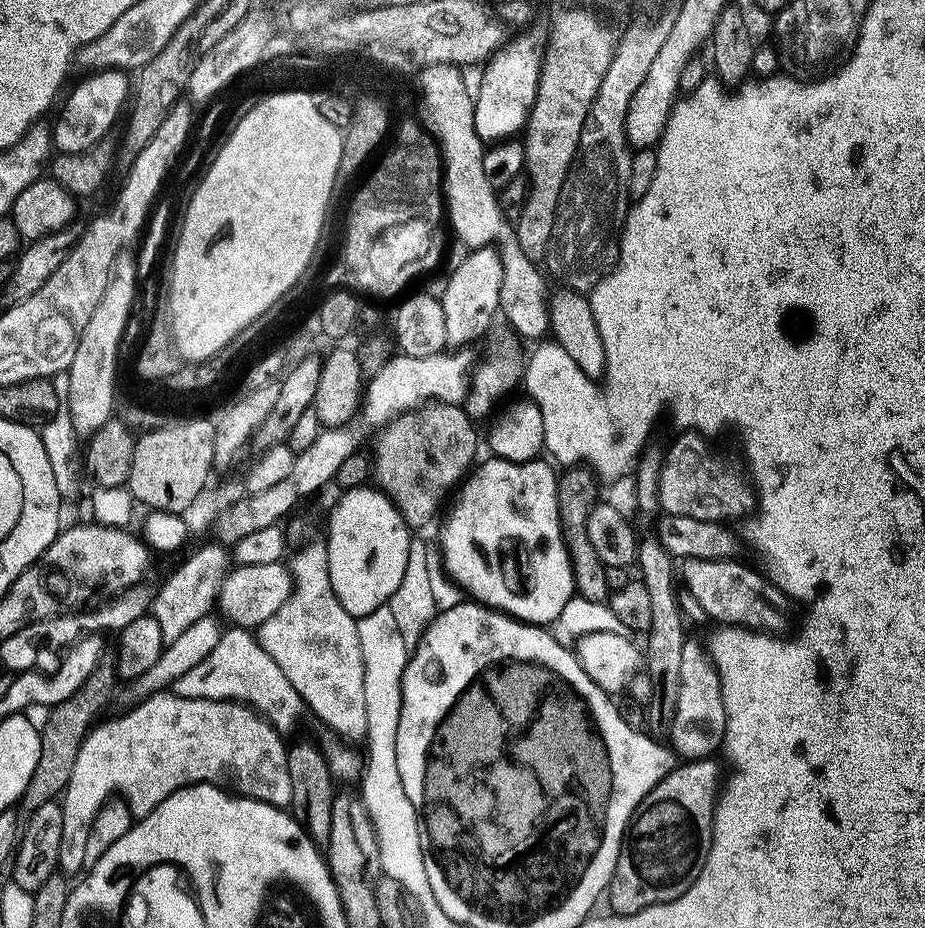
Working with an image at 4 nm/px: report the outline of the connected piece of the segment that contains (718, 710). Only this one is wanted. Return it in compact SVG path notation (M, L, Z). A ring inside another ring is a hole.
M689 639L682 655L681 689L674 716L670 747L681 761L710 760L724 747L726 738L726 706L722 694L720 671L703 643Z

